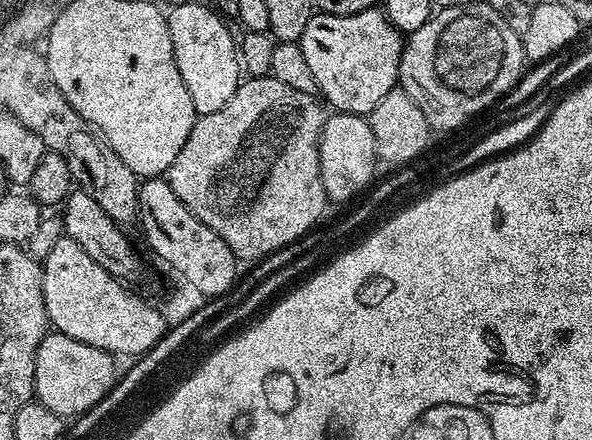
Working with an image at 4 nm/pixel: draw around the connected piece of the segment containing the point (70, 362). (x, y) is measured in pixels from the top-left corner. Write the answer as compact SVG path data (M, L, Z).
M49 333L38 345L38 353L34 361L34 395L39 403L46 405L50 413L58 413L61 417L79 417L94 406L99 405L107 394L111 393L118 380L116 373L117 360L102 349L94 349L94 345L86 345L82 341L74 341L74 337L66 337L59 333Z

